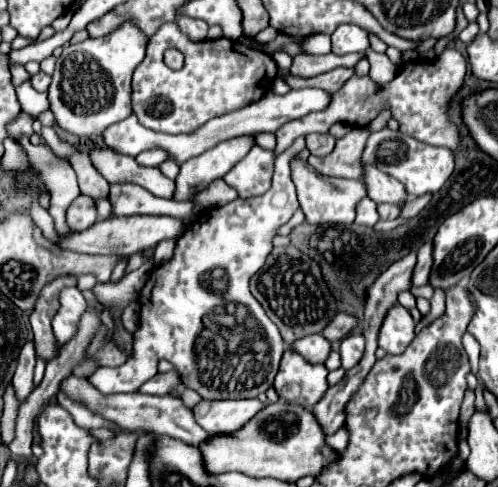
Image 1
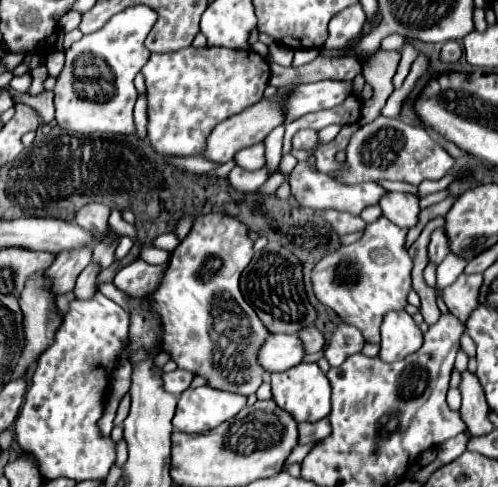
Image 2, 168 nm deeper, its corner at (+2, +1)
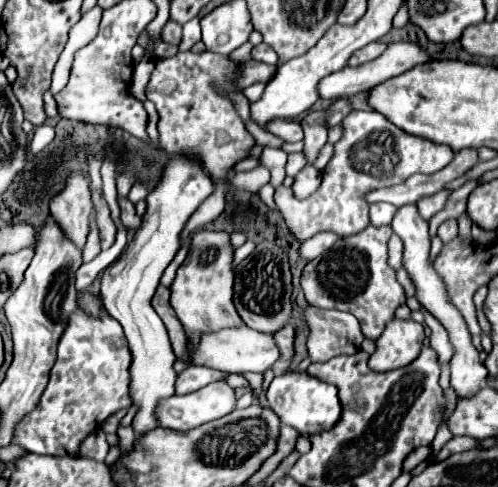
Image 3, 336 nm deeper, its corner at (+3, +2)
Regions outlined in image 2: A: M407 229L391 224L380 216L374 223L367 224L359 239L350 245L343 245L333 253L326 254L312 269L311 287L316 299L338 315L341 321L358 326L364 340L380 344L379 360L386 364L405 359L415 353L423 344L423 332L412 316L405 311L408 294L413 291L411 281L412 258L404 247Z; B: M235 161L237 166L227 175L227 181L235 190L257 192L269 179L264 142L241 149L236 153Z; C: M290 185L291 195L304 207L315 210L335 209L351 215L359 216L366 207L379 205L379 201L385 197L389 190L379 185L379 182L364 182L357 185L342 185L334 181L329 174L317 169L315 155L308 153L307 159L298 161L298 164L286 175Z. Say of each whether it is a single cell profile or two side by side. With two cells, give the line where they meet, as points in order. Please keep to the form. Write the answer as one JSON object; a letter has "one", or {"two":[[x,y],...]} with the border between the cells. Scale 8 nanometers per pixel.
{"A":{"two":[[404,310],[390,310],[382,318],[378,330],[380,333],[379,343]]},"B":{"two":[[237,166],[247,170],[255,170],[265,166]]},"C":"one"}

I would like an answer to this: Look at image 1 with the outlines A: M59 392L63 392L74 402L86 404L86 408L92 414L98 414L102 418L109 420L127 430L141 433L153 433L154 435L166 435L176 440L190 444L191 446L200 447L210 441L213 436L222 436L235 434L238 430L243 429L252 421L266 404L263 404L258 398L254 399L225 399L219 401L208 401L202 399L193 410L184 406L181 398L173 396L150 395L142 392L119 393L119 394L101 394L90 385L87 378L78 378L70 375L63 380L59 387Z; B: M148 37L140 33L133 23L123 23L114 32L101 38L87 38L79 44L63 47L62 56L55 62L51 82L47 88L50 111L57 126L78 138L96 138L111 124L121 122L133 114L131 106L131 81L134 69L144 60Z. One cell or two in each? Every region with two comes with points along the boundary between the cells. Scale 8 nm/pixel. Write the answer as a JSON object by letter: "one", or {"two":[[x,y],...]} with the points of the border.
{"A":{"two":[[192,410],[193,418],[211,435]]},"B":"one"}

